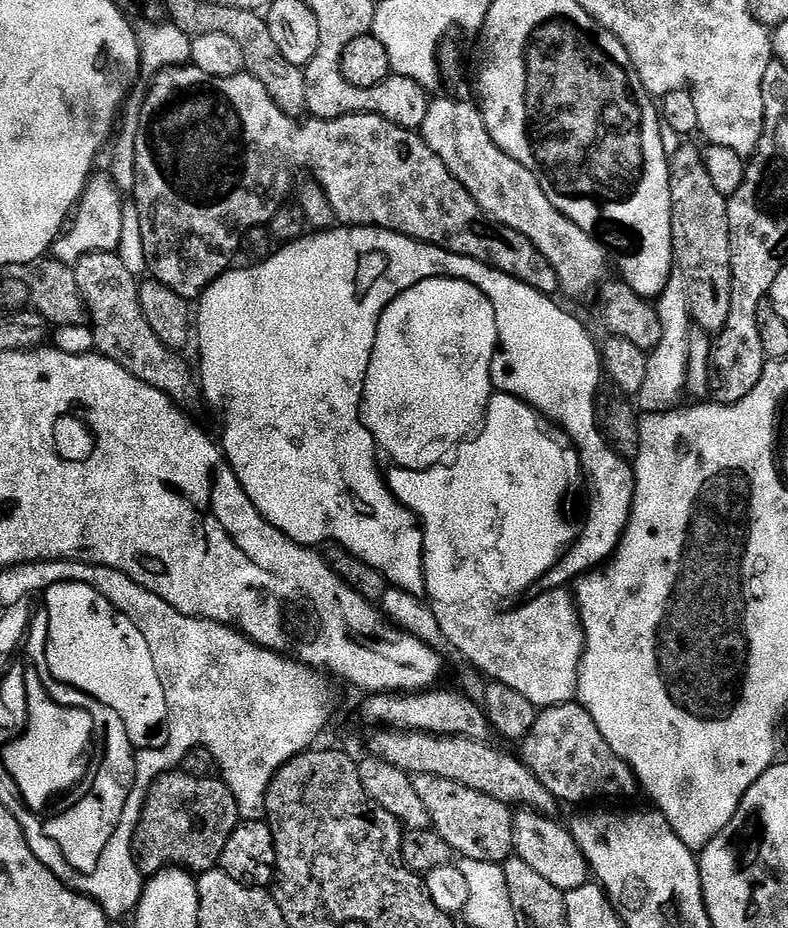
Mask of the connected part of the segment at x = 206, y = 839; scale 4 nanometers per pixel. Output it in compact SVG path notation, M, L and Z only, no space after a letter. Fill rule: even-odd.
M169 770L157 776L148 788L140 821L136 824L136 835L130 840L130 848L139 863L141 873L151 874L173 866L185 870L200 870L211 865L208 863L211 860L213 863L222 840L220 831L224 828L224 815L228 812L228 804L230 808L232 803L232 791L223 779L196 782L196 774L186 778L186 770Z

